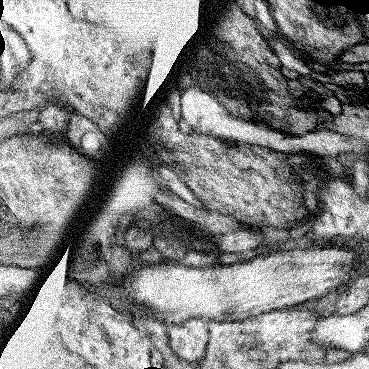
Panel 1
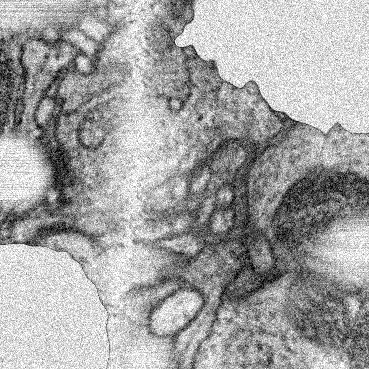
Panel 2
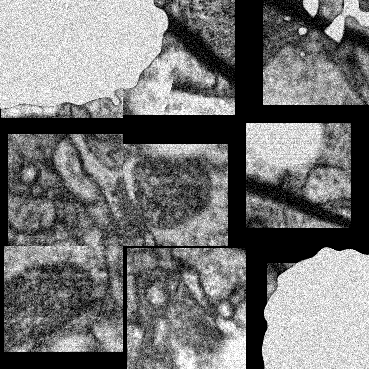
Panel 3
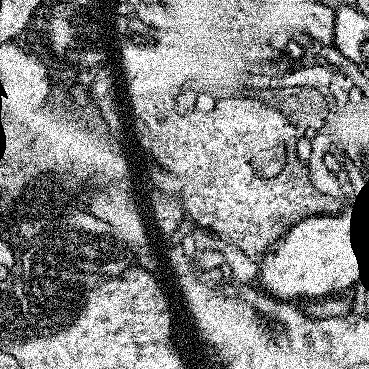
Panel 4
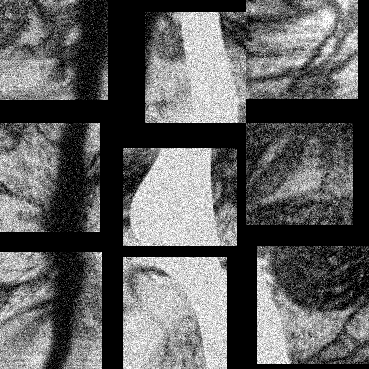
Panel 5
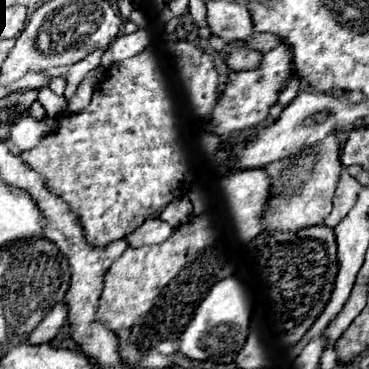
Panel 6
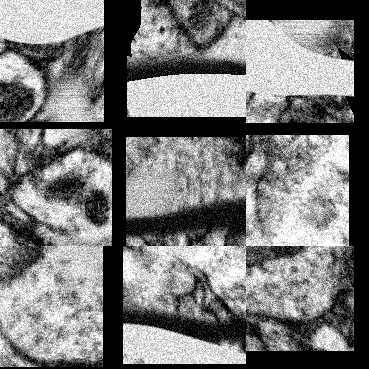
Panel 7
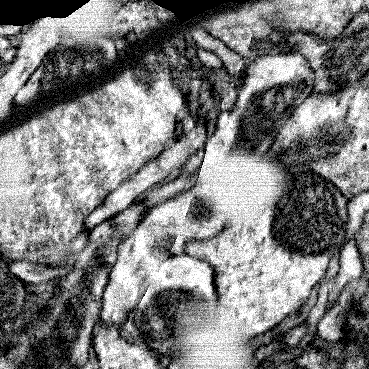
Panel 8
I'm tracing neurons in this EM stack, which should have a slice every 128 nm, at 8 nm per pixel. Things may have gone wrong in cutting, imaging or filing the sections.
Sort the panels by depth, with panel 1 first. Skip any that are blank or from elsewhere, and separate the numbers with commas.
1, 2, 3, 4, 5, 6, 7, 8

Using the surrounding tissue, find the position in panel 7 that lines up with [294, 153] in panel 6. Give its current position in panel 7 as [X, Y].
[222, 12]

